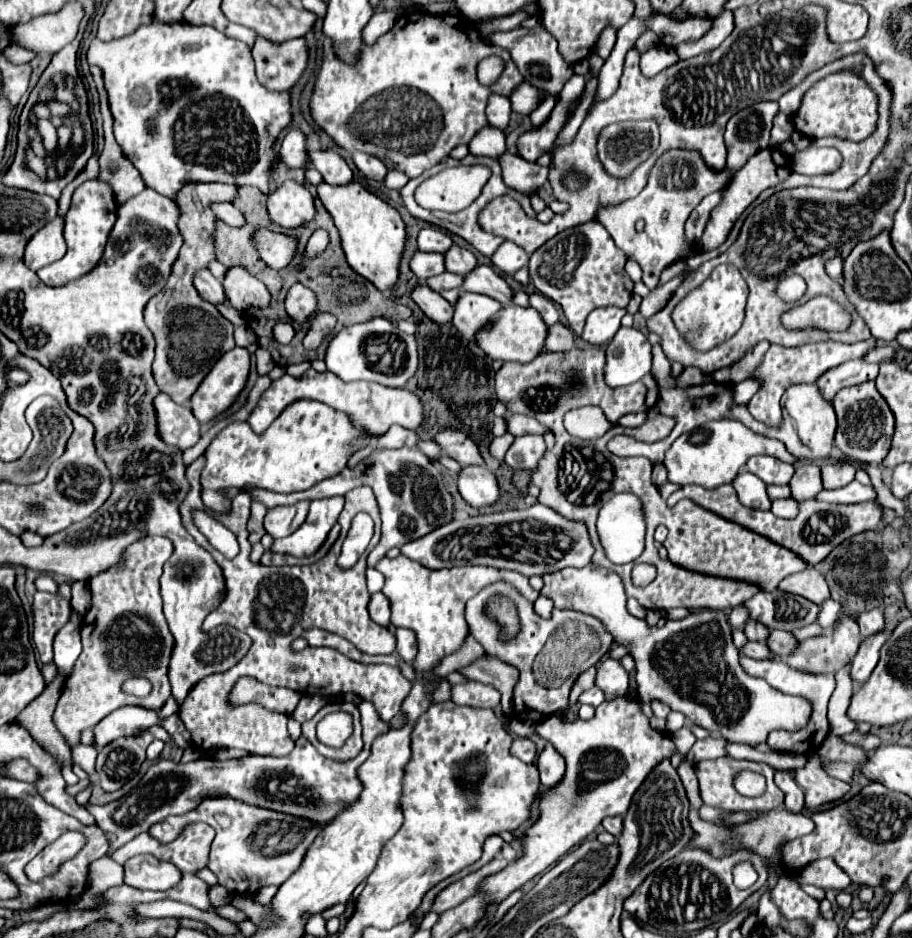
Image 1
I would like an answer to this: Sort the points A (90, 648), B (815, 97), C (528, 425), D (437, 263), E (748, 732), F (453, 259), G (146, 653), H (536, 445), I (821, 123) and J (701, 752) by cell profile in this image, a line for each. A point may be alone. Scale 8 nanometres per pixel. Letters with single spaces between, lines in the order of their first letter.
A G
B I
C
D
E
F
H
J

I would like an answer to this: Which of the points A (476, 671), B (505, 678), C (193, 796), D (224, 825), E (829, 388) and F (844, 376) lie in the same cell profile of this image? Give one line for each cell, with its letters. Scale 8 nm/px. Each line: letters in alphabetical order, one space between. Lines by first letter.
A B
C
D
E F

